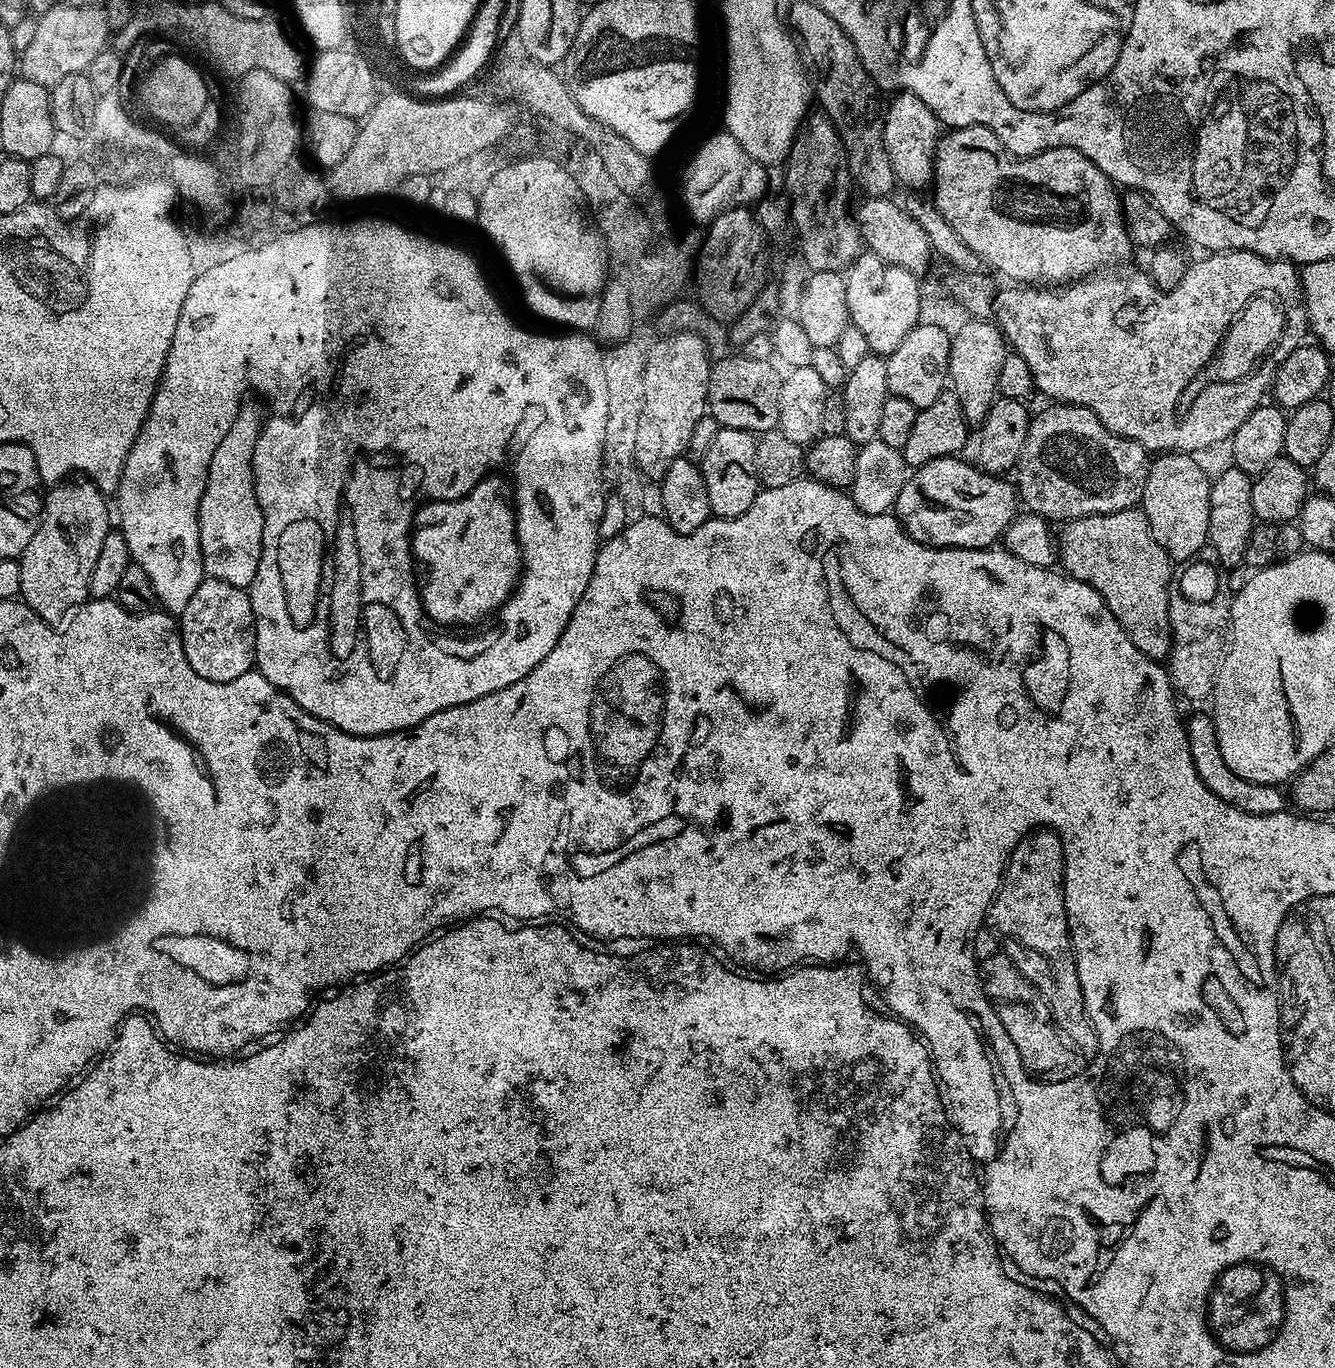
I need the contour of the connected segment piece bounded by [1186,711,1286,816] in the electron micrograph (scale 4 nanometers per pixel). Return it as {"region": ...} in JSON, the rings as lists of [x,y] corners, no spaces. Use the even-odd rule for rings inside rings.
{"region":[[[1207,711],[1196,712],[1192,717],[1187,717],[1186,735],[1190,742],[1190,756],[1194,758],[1194,768],[1198,770],[1198,778],[1202,778],[1202,782],[1212,791],[1213,796],[1222,798],[1222,802],[1226,802],[1246,814],[1265,816],[1285,811],[1286,792],[1283,787],[1238,778],[1238,774],[1234,774],[1234,770],[1230,770],[1230,766],[1226,766],[1226,761],[1222,759],[1222,750],[1218,746],[1218,730]]]}

